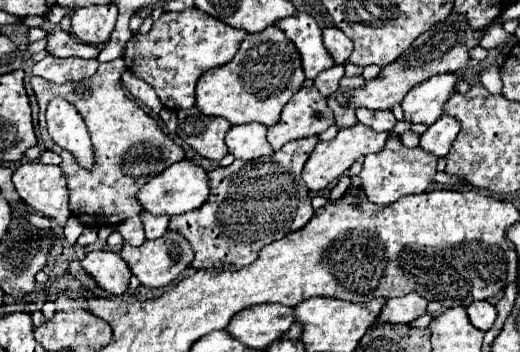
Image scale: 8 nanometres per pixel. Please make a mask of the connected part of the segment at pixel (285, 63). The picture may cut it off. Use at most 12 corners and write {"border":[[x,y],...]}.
{"border":[[279,28],[247,34],[197,80],[201,114],[279,122],[303,86]]}

